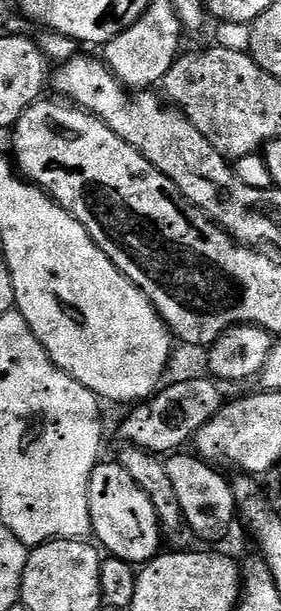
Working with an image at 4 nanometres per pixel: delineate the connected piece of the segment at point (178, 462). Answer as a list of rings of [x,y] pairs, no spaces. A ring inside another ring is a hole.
[[[175,452],[165,459],[168,468],[168,476],[172,479],[172,488],[176,491],[176,496],[180,499],[180,512],[184,512],[184,520],[191,535],[195,539],[203,538],[206,542],[218,542],[230,530],[230,525],[236,522],[236,507],[234,505],[234,493],[230,487],[231,479],[225,478],[211,463],[205,458],[198,457],[197,453]]]

